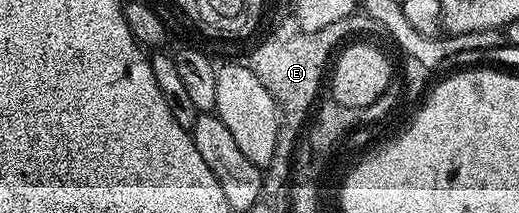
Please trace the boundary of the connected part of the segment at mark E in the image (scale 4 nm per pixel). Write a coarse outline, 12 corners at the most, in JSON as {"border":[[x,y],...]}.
{"border":[[360,17],[281,22],[247,65],[280,122],[266,195],[286,189],[296,126],[318,101],[331,55]]}

